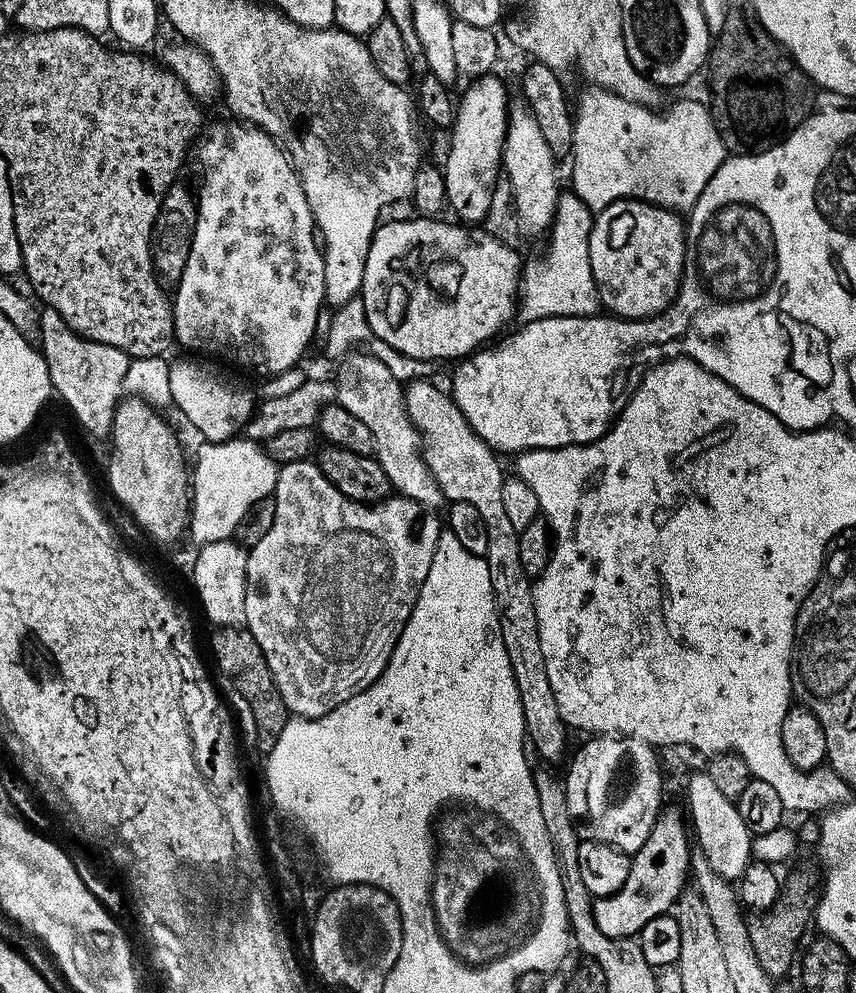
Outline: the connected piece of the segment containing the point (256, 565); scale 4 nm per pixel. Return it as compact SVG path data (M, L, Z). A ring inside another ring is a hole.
M311 459L290 462L277 471L274 499L274 522L269 532L247 549L244 624L250 630L250 634L254 634L254 642L262 646L266 666L270 666L270 674L278 686L278 694L282 694L282 702L289 713L292 716L305 716L307 720L313 720L330 714L335 708L342 706L342 702L354 698L354 694L362 694L362 690L370 687L380 677L382 670L386 670L386 662L390 662L390 654L394 654L394 646L418 602L422 582L426 582L426 574L430 574L430 562L434 562L434 550L438 546L442 520L441 517L440 520L436 517L435 511L400 494L389 495L373 505L360 504L356 500L346 498L326 479L320 467Z

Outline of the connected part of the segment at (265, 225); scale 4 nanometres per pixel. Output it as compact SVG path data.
M231 122L232 124L216 124L212 129L209 127L207 131L203 133L202 139L198 144L198 152L200 148L200 168L204 171L204 181L200 184L200 190L198 188L198 195L196 196L197 206L197 220L194 226L192 245L190 246L189 260L186 262L185 269L181 272L181 278L179 283L175 285L176 296L174 292L174 299L172 300L172 321L174 322L174 340L178 345L181 344L184 348L189 348L189 353L200 354L196 352L205 352L208 356L217 356L220 360L229 360L232 364L237 364L240 368L249 368L252 372L257 372L260 378L267 378L269 376L277 375L280 371L288 370L301 363L300 355L303 354L307 348L308 343L314 340L316 336L316 323L320 317L322 309L325 307L326 301L324 298L324 253L321 245L318 243L318 229L316 227L316 219L312 216L310 210L310 202L306 202L306 194L302 190L300 185L300 176L296 172L296 169L292 167L292 161L288 159L288 153L280 147L277 141L272 137L266 135L260 128L254 128L244 122Z

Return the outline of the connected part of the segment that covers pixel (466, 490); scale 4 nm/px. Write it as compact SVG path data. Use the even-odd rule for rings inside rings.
M429 379L409 381L404 391L404 405L411 421L421 433L421 456L427 468L434 474L445 499L451 503L456 501L474 504L486 524L488 548L484 555L487 568L490 570L491 588L494 590L496 608L499 610L502 642L506 646L506 654L510 657L510 670L514 670L514 682L518 686L518 698L524 715L524 731L527 739L536 747L536 752L544 760L560 760L564 756L564 747L568 744L570 729L565 724L558 710L558 702L554 702L554 690L550 690L550 678L546 675L546 662L542 658L542 638L538 638L537 612L533 606L533 585L525 574L522 562L519 561L519 532L514 530L506 509L503 508L502 486L506 479L497 453L469 425L461 408L451 395L432 384Z

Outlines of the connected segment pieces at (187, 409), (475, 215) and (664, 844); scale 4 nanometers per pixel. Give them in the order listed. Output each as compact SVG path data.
M199 359L180 360L168 369L170 374L170 394L172 404L180 407L180 412L204 435L208 442L235 437L243 429L254 411L252 396L244 388L235 388L224 380L219 380L208 368L199 364Z
M496 74L479 77L469 84L472 85L465 90L464 97L459 97L456 105L456 121L450 129L452 141L448 144L448 157L442 163L442 171L447 211L452 211L451 215L457 221L476 226L486 220L492 195L502 176L510 99Z
M661 811L654 822L654 830L650 830L650 838L642 842L638 851L631 853L630 874L626 874L622 890L613 896L593 899L592 917L602 934L615 940L627 940L639 934L650 918L663 916L671 909L690 880L694 848L688 845L688 836L690 840L689 825L680 824L678 813Z

